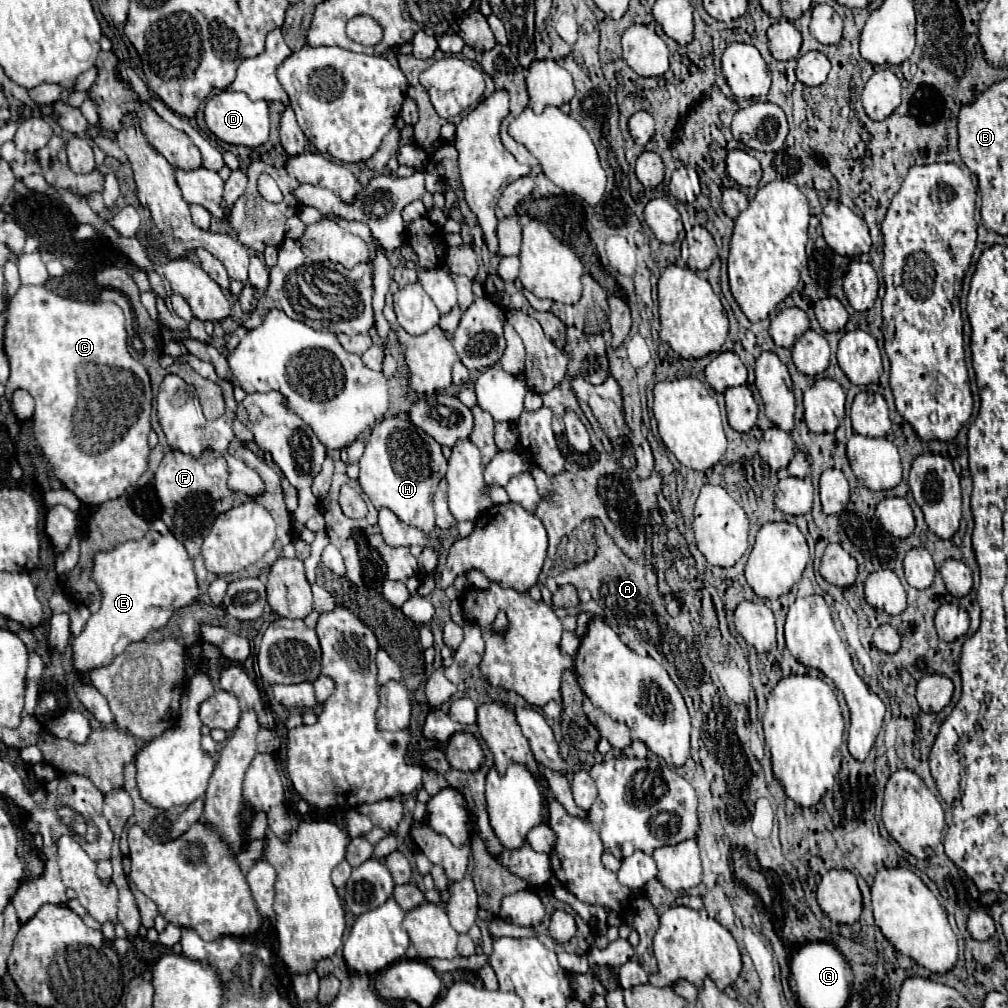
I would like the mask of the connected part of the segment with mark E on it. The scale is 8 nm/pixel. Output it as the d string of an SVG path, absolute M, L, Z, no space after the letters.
M149 531L139 541L121 543L111 551L97 551L93 555L91 581L97 583L103 605L91 615L83 633L73 639L73 667L83 675L93 667L111 663L129 643L143 641L147 633L165 627L175 609L199 599L193 559L173 533Z

